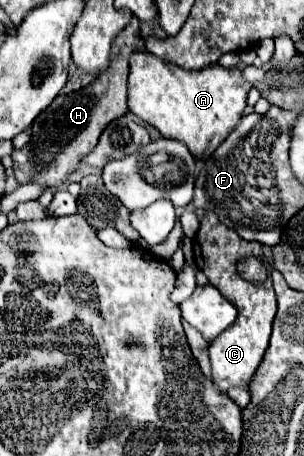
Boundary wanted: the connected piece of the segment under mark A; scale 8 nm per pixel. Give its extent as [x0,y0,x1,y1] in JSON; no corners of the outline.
[128,51,250,157]

